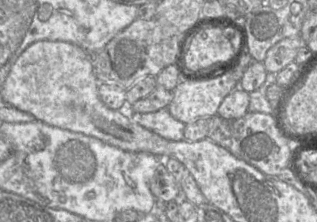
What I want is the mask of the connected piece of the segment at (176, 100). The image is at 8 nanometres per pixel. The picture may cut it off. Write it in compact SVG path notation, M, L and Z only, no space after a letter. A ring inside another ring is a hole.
M248 50L241 63L233 71L203 81L185 81L180 79L173 90L173 98L167 109L170 114L184 124L203 117L217 115L223 99L239 86L240 79L253 61Z

